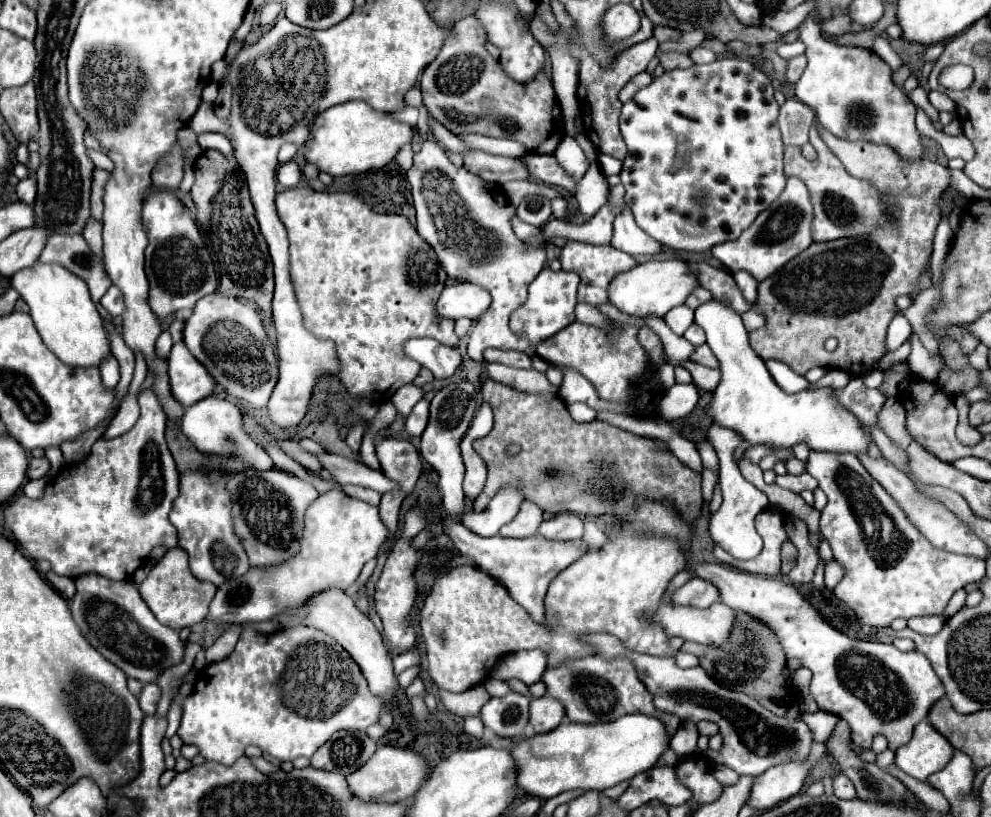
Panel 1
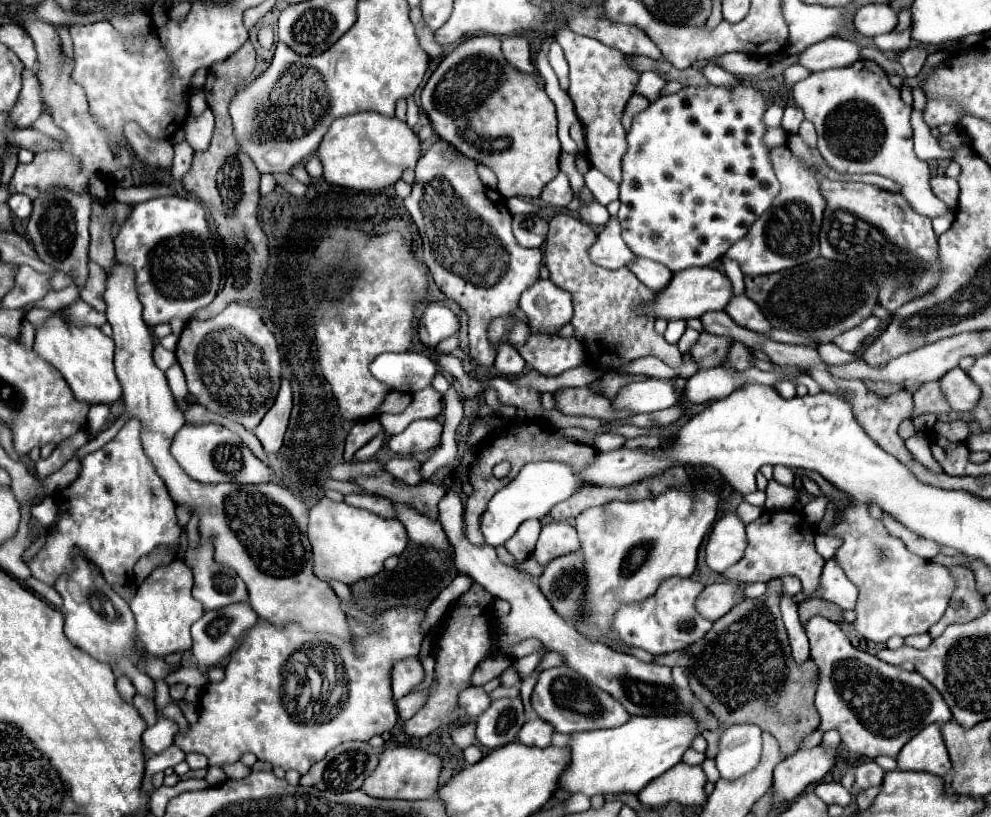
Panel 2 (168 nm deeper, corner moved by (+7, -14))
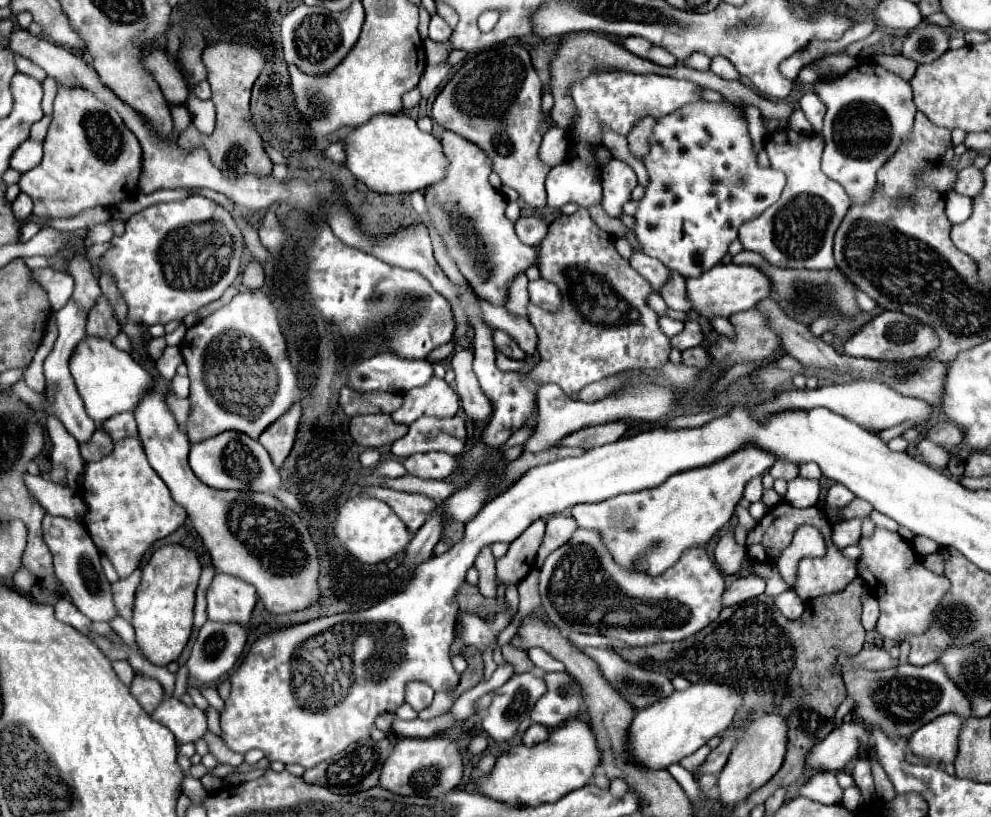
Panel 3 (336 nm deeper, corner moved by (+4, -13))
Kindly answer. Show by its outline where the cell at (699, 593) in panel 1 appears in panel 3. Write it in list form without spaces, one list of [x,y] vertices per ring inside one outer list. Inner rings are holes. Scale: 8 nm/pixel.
[[[742,574],[742,578],[734,580],[730,584],[730,588],[724,590],[722,594],[722,606],[734,606],[734,604],[740,604],[748,598],[754,598],[758,594],[764,592],[764,580],[756,574]]]

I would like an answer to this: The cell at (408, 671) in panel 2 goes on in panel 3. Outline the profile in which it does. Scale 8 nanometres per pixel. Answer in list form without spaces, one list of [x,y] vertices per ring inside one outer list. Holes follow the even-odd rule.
[[[408,682],[406,684],[406,702],[416,712],[420,712],[426,706],[430,706],[432,696],[434,696],[434,690],[428,684],[424,684],[424,682]]]

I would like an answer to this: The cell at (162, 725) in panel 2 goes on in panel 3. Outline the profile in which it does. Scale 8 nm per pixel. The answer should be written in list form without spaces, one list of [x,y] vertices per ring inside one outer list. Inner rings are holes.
[[[166,698],[154,710],[152,718],[166,726],[180,744],[196,742],[206,732],[206,716],[198,706],[188,706],[176,698]]]

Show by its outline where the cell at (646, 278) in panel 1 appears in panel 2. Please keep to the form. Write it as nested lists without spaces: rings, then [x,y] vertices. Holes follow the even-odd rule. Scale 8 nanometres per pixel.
[[[693,267],[693,269],[683,269],[683,271],[675,273],[671,283],[665,287],[665,291],[661,291],[655,297],[655,303],[649,303],[647,309],[655,317],[663,317],[667,321],[689,319],[689,317],[699,319],[701,315],[705,315],[709,311],[723,311],[733,295],[735,295],[733,285],[725,273],[721,273],[715,267]]]

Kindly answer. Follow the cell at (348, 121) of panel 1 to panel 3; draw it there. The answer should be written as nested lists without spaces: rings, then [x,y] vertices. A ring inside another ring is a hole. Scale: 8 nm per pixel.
[[[406,114],[372,116],[368,122],[350,130],[342,142],[346,148],[344,166],[354,174],[356,180],[380,194],[424,190],[430,186],[430,182],[442,180],[446,168],[440,140],[422,132],[416,126],[416,120]]]

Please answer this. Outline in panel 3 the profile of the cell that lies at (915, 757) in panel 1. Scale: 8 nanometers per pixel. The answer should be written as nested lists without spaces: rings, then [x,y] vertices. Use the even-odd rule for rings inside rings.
[[[956,714],[934,718],[934,722],[928,722],[928,726],[918,728],[910,736],[908,740],[910,752],[932,764],[954,762],[958,752],[958,732],[962,722],[964,718]]]

